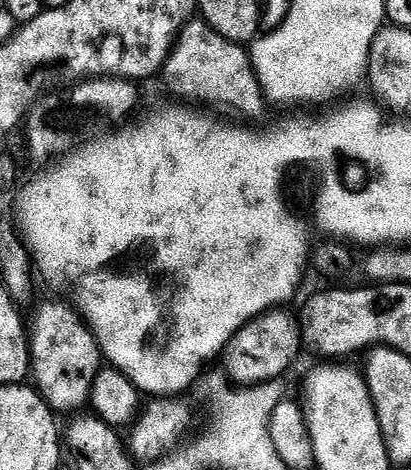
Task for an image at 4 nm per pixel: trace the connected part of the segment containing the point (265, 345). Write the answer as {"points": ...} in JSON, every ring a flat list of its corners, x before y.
{"points":[[274,308,260,314,259,317,249,322,242,330,233,337,231,351,233,350,233,368,231,367,232,379,239,384,256,384,272,382,280,379,279,376,284,370,293,366,293,361,301,354,301,338,303,339,303,326,293,314,288,314,288,309]]}

